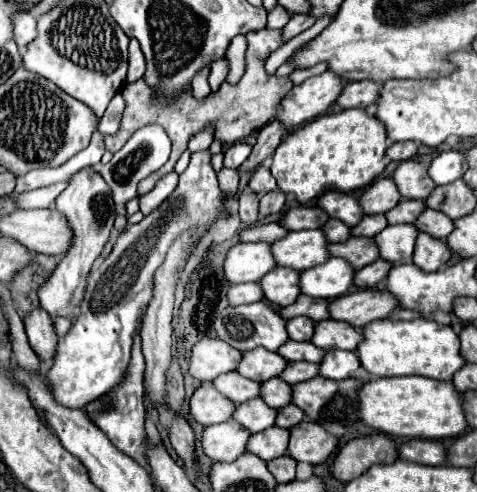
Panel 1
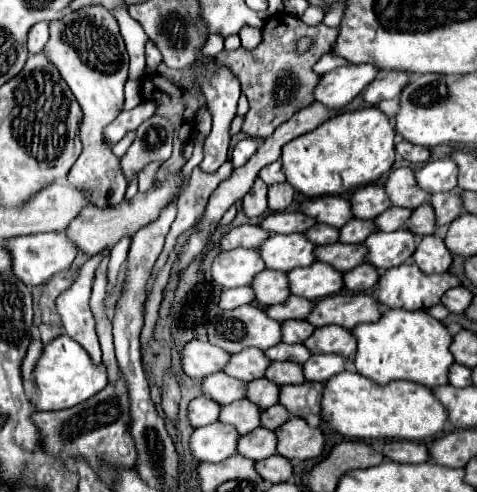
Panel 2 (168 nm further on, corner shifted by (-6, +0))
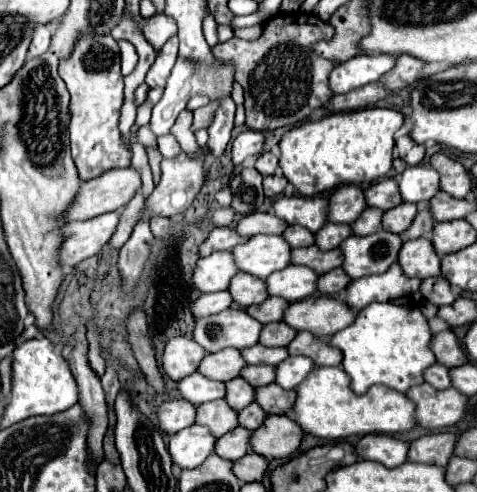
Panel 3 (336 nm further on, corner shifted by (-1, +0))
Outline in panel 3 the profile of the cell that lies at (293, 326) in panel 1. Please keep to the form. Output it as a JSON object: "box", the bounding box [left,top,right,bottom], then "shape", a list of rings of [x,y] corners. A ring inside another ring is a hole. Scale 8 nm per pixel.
{"box":[260,322,298,346],"shape":[[[270,322],[262,328],[260,344],[264,344],[264,346],[288,346],[296,334],[298,334],[298,330],[290,328],[286,322]]]}

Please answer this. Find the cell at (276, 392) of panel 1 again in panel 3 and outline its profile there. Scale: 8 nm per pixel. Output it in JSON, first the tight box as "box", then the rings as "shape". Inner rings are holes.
{"box":[226,378,256,410],"shape":[[[234,378],[234,380],[226,382],[226,402],[234,410],[242,410],[242,408],[250,406],[254,402],[254,392],[256,392],[256,388],[250,386],[246,380]]]}

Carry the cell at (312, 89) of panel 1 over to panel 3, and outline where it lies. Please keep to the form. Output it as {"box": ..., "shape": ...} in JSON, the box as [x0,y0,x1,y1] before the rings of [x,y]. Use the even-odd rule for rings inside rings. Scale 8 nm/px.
{"box":[328,54,396,94],"shape":[[[358,54],[354,58],[338,64],[330,72],[328,86],[334,94],[350,92],[354,88],[360,88],[360,86],[366,86],[370,82],[380,80],[380,76],[384,76],[390,68],[394,68],[394,62],[396,62],[396,56]]]}

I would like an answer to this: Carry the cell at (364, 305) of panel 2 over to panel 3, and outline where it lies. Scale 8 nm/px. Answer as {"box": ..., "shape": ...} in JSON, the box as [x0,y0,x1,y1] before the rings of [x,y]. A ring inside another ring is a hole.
{"box":[284,294,356,338],"shape":[[[312,294],[300,302],[292,302],[284,312],[284,322],[296,330],[310,330],[318,338],[330,338],[334,332],[350,326],[356,312],[346,308],[346,302]]]}

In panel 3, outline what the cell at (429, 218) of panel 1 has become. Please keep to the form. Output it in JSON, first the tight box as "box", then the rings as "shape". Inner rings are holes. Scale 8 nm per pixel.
{"box":[382,202,418,234],"shape":[[[402,202],[396,208],[392,208],[392,210],[386,212],[386,216],[382,218],[382,226],[388,232],[402,234],[402,232],[406,232],[406,228],[410,228],[410,224],[414,222],[416,214],[418,214],[418,206],[416,204]]]}

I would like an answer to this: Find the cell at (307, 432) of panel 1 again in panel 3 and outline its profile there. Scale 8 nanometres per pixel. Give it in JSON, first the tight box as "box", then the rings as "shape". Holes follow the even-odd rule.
{"box":[252,416,302,458],"shape":[[[268,416],[264,424],[252,432],[252,450],[266,458],[290,458],[302,442],[302,428],[290,416]]]}

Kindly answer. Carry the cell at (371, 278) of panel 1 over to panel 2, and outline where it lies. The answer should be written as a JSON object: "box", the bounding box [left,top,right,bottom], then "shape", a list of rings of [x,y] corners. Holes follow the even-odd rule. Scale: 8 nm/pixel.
{"box":[343,262,379,292],"shape":[[[367,262],[355,266],[353,270],[343,274],[343,286],[349,292],[365,292],[369,288],[375,286],[375,282],[379,280],[379,272],[375,268],[371,268]]]}

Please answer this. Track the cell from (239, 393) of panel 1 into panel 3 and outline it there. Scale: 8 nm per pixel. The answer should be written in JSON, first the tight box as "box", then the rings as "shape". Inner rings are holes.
{"box":[178,372,226,404],"shape":[[[194,372],[186,376],[184,380],[178,382],[178,390],[182,398],[186,398],[192,404],[204,404],[212,400],[220,400],[226,394],[226,384],[224,382],[214,382],[200,372]]]}

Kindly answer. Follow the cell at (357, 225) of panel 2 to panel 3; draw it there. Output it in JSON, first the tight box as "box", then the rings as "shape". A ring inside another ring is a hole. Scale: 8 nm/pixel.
{"box":[316,222,352,250],"shape":[[[330,222],[316,232],[316,246],[320,250],[332,250],[332,248],[338,248],[348,236],[352,236],[352,228],[348,224]]]}

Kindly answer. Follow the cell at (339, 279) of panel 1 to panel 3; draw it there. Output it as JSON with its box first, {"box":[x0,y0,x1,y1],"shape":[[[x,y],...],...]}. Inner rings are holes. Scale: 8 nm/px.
{"box":[266,264,318,302],"shape":[[[290,264],[284,270],[278,270],[266,278],[270,296],[286,298],[288,302],[298,302],[316,292],[318,274],[306,266]]]}

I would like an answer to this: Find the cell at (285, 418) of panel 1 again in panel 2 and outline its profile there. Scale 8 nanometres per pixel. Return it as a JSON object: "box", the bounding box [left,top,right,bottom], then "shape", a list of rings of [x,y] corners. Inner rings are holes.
{"box":[261,404,289,430],"shape":[[[275,404],[267,410],[261,410],[261,426],[263,428],[269,428],[269,430],[275,430],[279,428],[285,420],[289,420],[289,412],[281,406],[281,404]]]}

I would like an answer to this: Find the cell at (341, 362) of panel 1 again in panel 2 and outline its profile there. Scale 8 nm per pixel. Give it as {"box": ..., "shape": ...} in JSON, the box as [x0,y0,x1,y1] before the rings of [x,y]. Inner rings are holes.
{"box":[303,354,345,382],"shape":[[[313,354],[305,364],[303,364],[303,376],[307,382],[325,382],[337,372],[345,370],[345,360],[341,356],[323,356],[323,354]]]}

